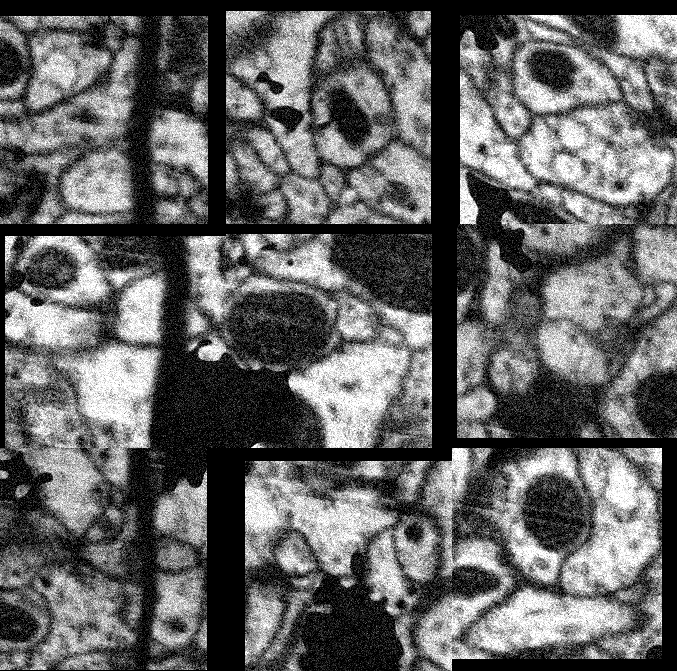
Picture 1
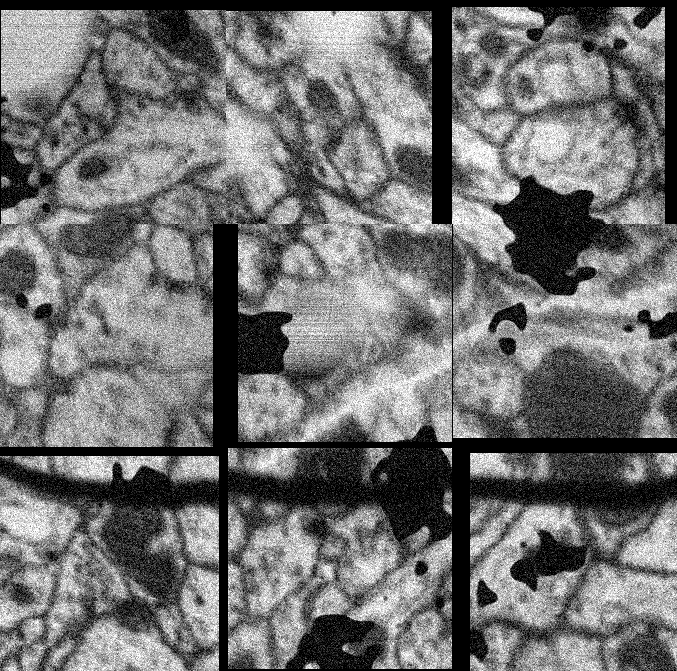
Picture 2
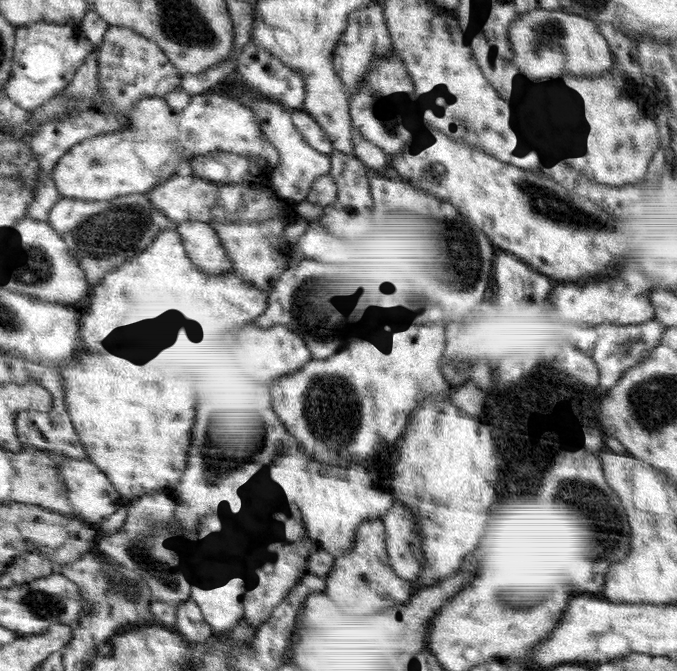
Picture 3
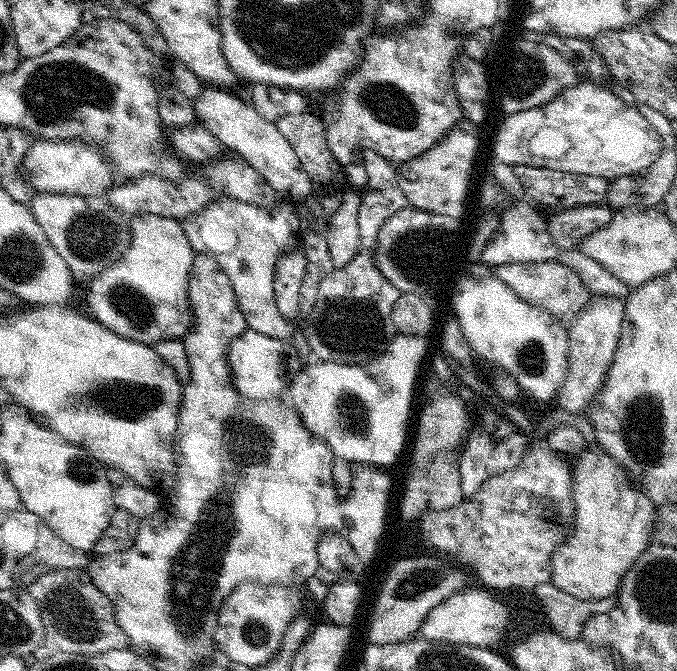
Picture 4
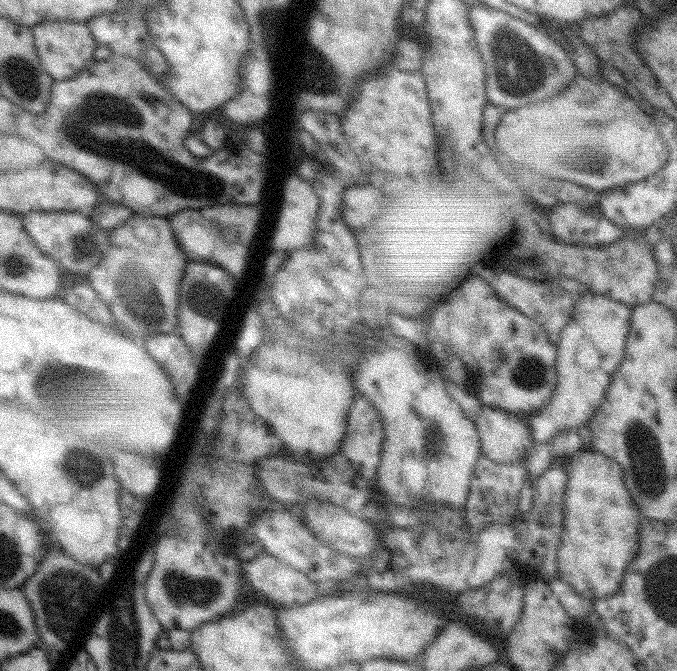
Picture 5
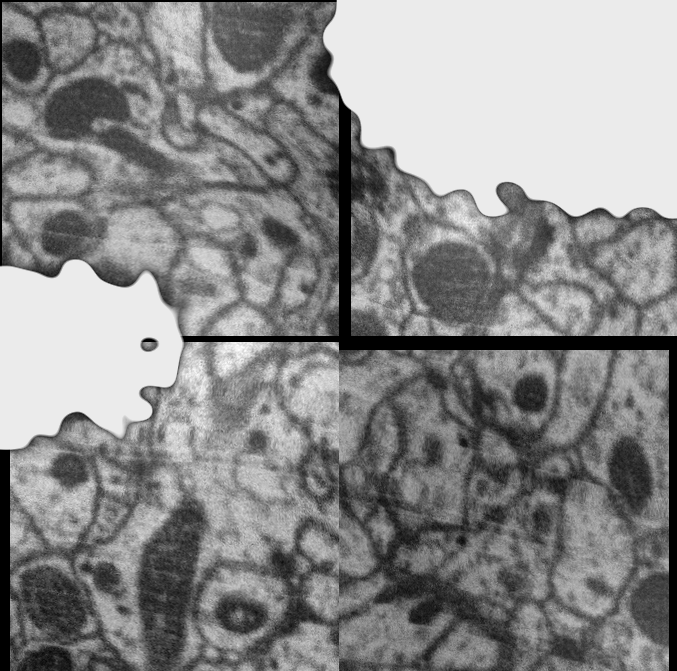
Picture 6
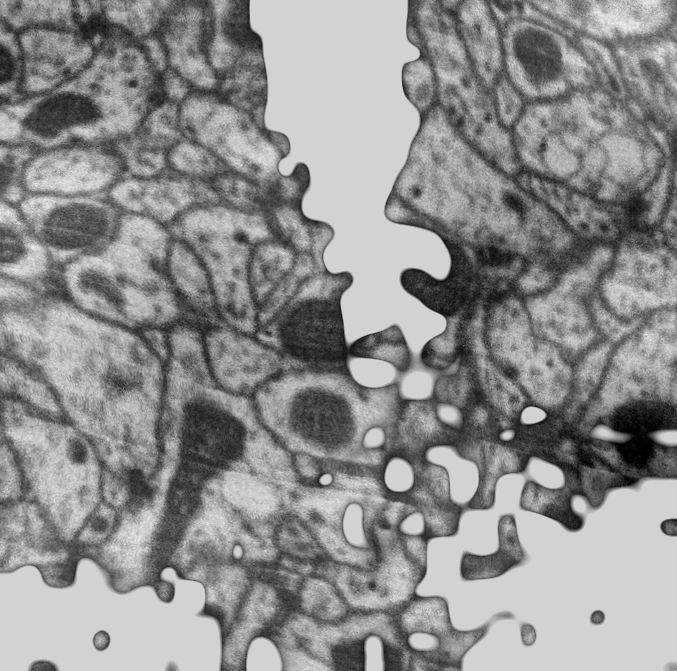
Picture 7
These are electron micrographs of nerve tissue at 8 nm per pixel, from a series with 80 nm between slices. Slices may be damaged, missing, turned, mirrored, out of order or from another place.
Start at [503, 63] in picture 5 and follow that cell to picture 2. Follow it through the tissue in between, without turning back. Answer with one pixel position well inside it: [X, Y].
[551, 75]

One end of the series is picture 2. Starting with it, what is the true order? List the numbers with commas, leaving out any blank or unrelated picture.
2, 3, 1, 7, 4, 6, 5

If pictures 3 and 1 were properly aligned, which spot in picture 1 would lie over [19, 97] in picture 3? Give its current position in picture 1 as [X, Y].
[32, 104]

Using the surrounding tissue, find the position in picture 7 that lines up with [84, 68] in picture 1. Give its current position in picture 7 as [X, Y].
[68, 65]

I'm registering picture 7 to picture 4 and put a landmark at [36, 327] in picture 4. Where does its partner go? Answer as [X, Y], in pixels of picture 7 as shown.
[13, 303]

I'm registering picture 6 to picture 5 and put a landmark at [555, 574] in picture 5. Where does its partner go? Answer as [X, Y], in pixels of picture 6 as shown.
[543, 587]

